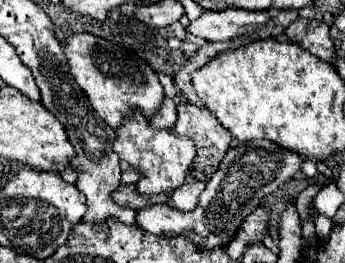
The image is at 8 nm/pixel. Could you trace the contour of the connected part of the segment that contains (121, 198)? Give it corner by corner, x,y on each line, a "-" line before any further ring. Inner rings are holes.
121,185
115,193
113,199
121,207
131,207
131,209
141,209
145,205
157,205
157,203
169,203
169,197
163,197
163,193
155,197
143,197
143,193
135,193
135,185

